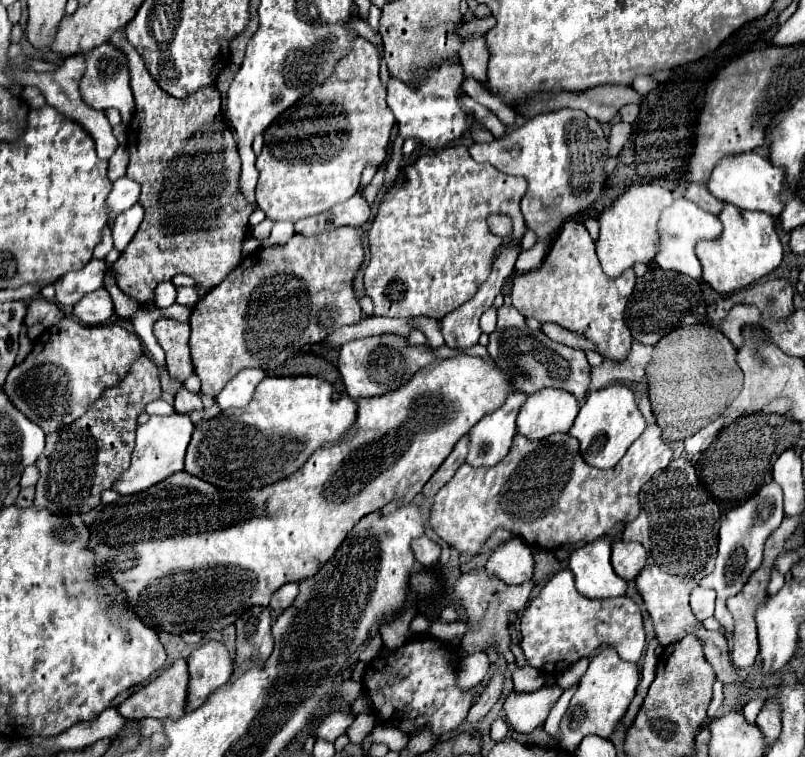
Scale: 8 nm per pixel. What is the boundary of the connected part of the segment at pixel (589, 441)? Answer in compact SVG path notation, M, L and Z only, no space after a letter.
M609 385L603 387L603 399L599 395L585 397L581 411L569 433L579 439L581 455L589 465L597 469L609 469L619 463L629 445L633 445L633 441L645 431L645 427L647 421L637 409L633 391L625 385Z

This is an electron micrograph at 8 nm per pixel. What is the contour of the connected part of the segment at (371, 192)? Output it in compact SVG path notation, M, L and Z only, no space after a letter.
M389 142L387 148L387 157L383 163L384 165L378 168L377 173L373 177L372 181L366 186L364 191L365 199L370 205L374 203L374 200L383 185L383 177L385 175L385 169L387 168L387 165L391 160L392 154L393 154L393 149L391 147L391 142Z

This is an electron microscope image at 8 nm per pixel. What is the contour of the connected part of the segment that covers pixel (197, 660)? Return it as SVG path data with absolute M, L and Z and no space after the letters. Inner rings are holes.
M209 639L189 655L187 663L191 673L187 711L193 711L201 707L213 691L217 691L231 679L233 657L229 655L225 643Z

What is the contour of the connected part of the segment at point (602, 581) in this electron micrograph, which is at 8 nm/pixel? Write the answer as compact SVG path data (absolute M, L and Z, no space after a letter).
M607 535L575 549L569 555L569 569L575 575L577 591L585 597L605 599L625 595L627 583L613 573L611 537Z

